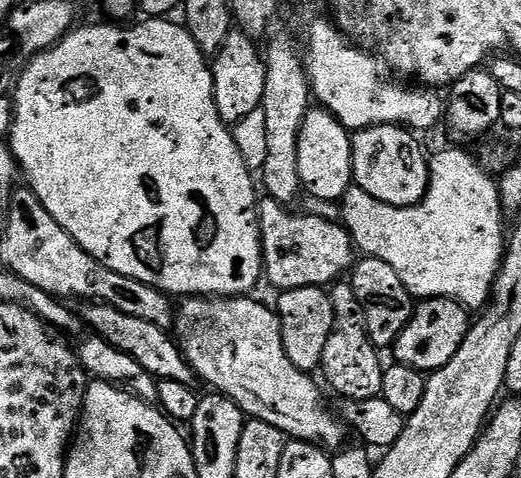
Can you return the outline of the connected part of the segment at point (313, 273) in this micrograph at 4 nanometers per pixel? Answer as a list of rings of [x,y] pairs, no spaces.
[[[264,198],[259,201],[256,209],[256,219],[260,222],[260,241],[264,251],[263,275],[266,280],[276,287],[280,292],[289,292],[295,288],[318,288],[331,285],[339,281],[340,276],[349,271],[354,264],[354,245],[348,229],[343,223],[318,218],[311,214],[304,216],[292,216],[293,209],[278,203],[271,198]]]

